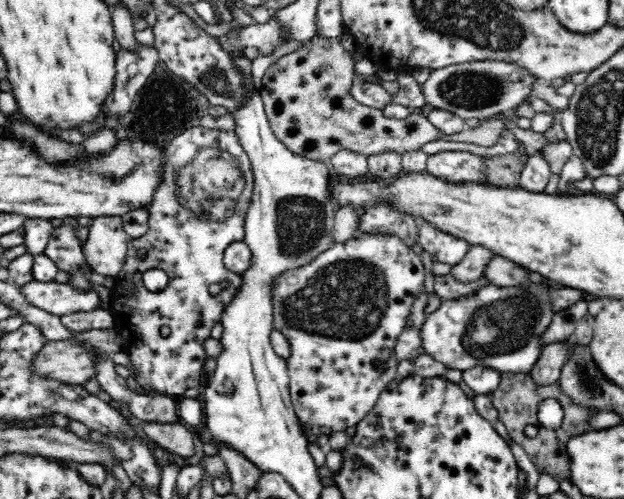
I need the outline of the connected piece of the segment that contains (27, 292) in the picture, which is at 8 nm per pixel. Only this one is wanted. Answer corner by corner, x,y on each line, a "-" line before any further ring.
38,282
20,287
30,304
62,317
79,311
92,311
100,308
102,301
94,290
79,291
68,284

